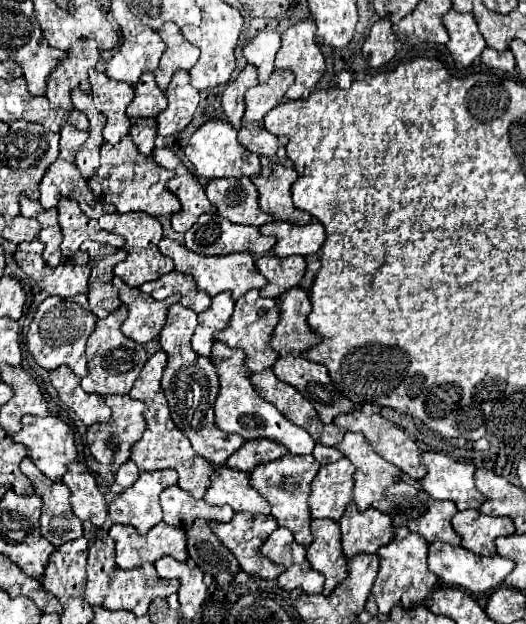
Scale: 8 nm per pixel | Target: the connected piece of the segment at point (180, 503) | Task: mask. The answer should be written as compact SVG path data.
M171 486L161 492L161 508L163 508L163 522L189 530L195 518L215 520L215 522L229 522L233 518L233 510L229 506L209 506L205 500L193 500L189 492L181 490L179 486Z

